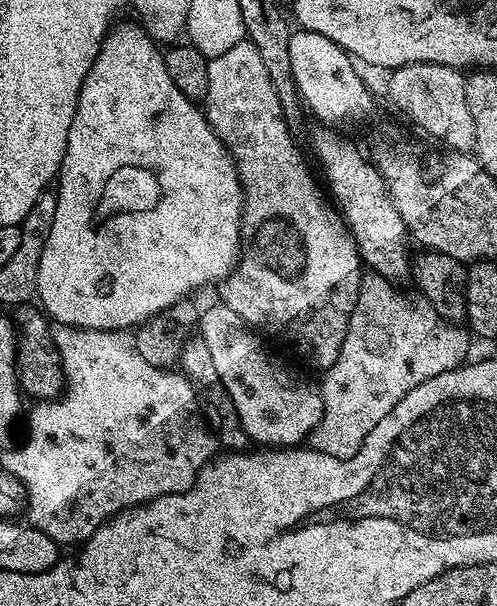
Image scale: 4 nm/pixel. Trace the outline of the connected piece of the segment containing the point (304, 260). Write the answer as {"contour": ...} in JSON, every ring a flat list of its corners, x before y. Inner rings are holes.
{"contour":[[251,40,236,42,232,50,209,57,204,111,212,130,222,139,234,160,243,194,242,247,237,264,220,285,221,303,236,310,251,328,287,344,312,367,319,370,330,368,340,354,340,346,344,346,344,334,348,334,348,322,364,275,362,256,341,215,328,203,320,184,318,189,306,165,307,153,302,153,294,145,295,133,284,118,276,90,272,90,272,78,268,78,268,70,264,70,260,50,256,50]]}

